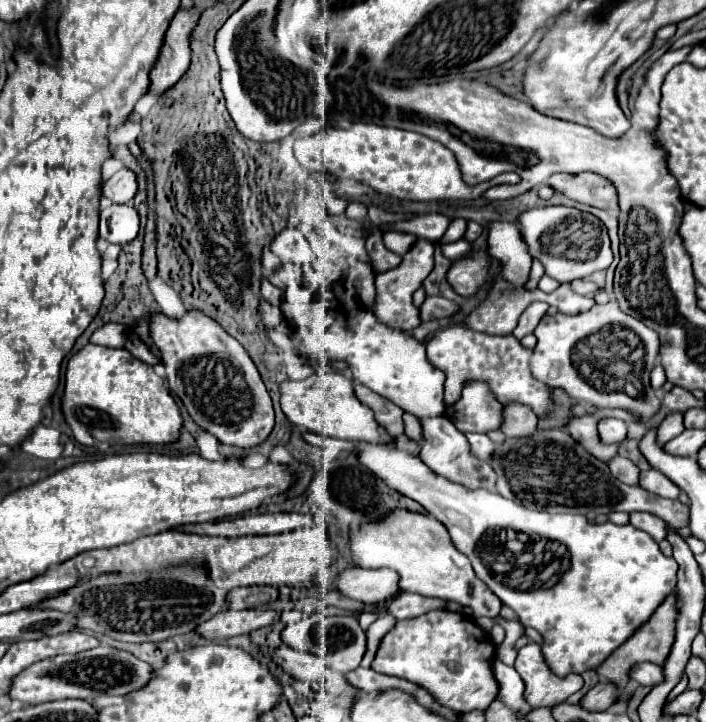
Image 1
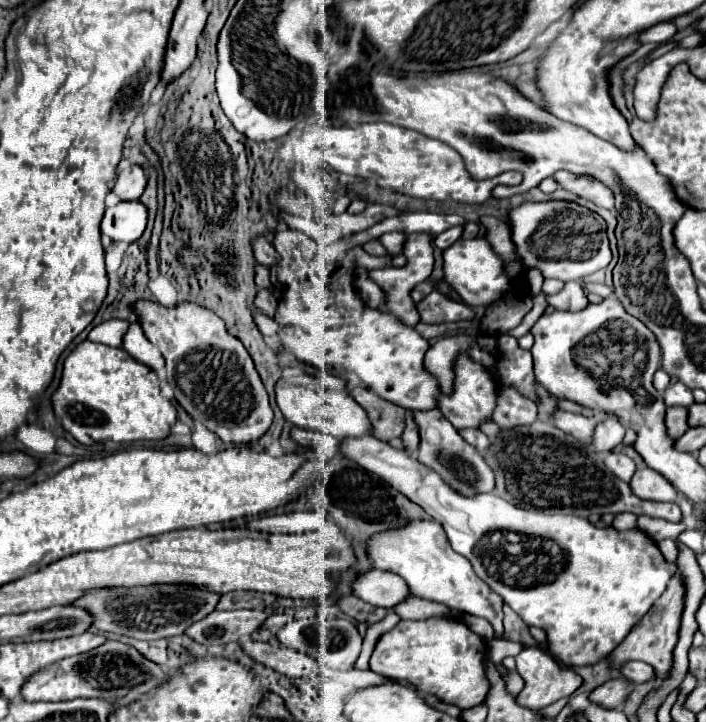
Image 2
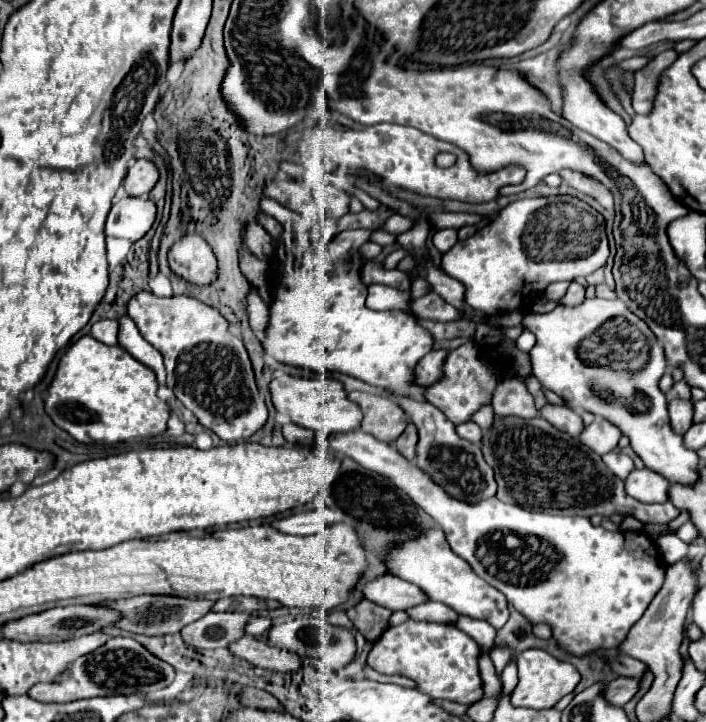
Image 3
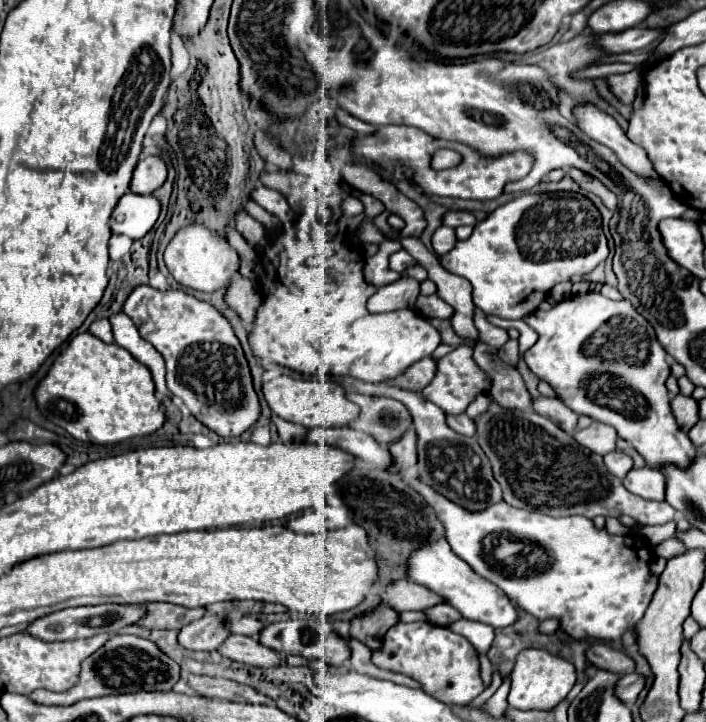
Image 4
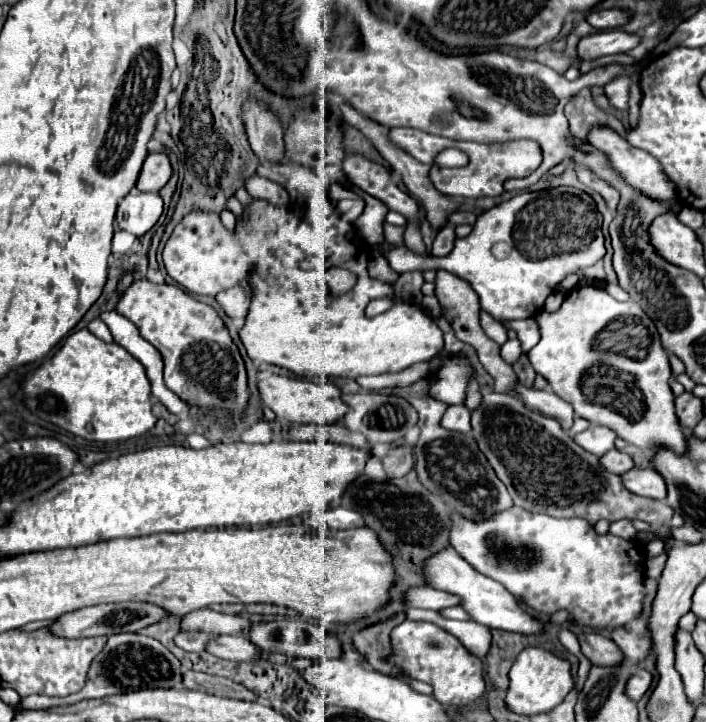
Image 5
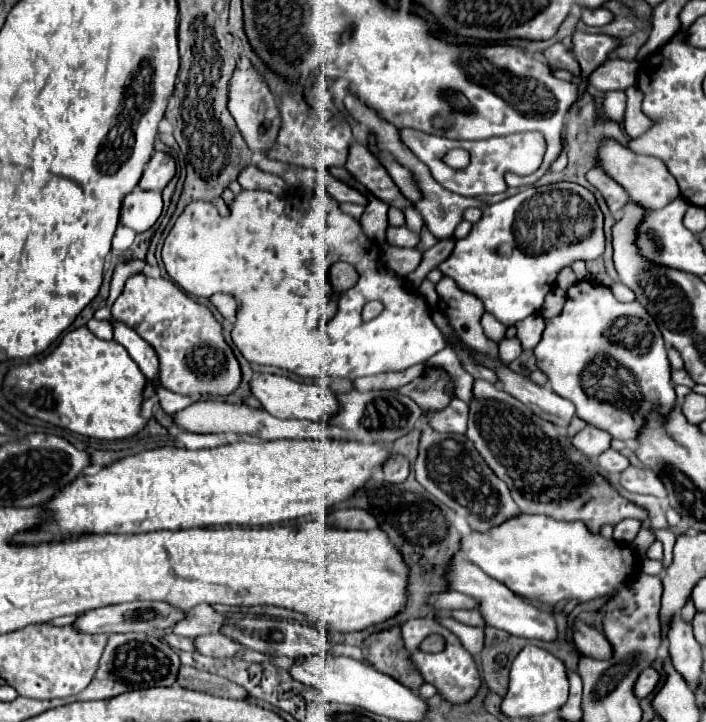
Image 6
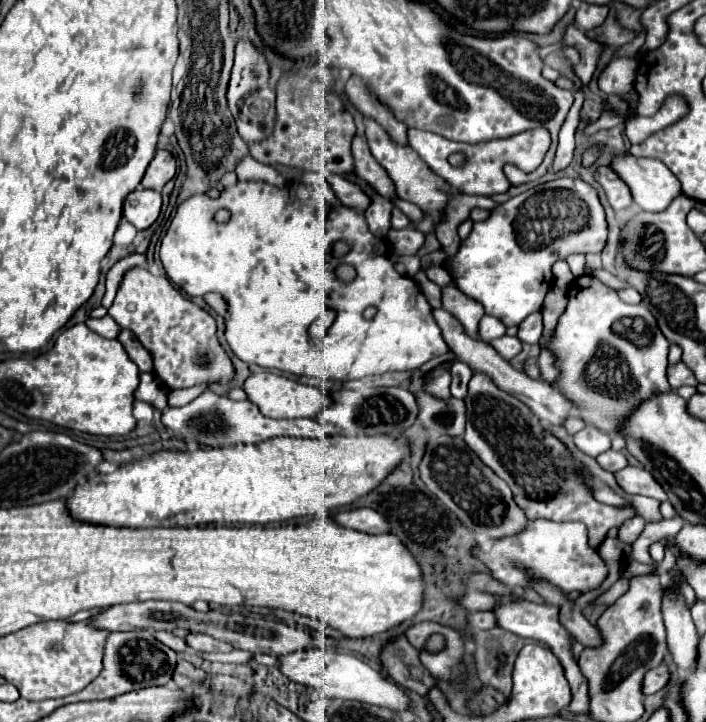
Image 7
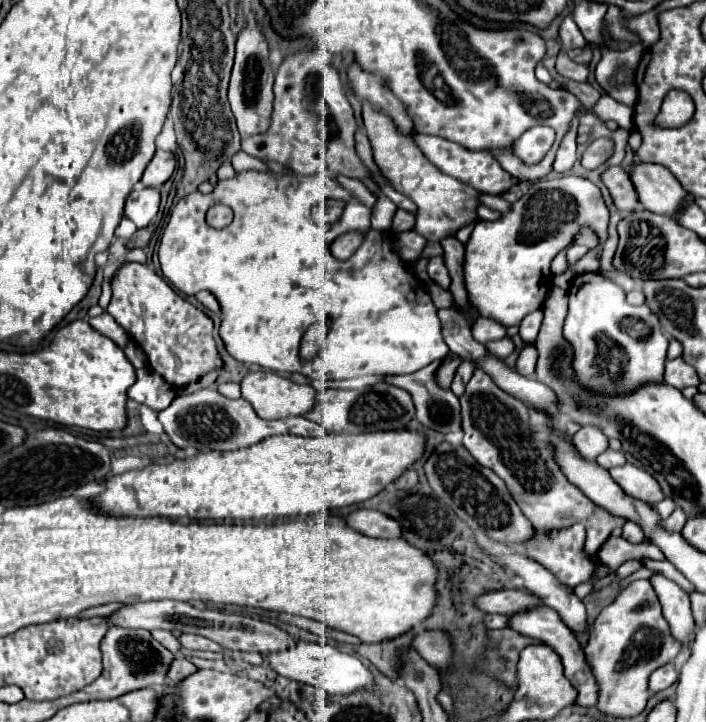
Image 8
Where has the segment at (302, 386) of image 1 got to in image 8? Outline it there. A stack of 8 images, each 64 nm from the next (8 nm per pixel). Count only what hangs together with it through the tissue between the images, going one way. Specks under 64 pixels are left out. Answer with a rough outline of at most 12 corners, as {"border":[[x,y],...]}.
{"border":[[250,372],[242,398],[260,418],[310,412],[318,392],[274,372]]}

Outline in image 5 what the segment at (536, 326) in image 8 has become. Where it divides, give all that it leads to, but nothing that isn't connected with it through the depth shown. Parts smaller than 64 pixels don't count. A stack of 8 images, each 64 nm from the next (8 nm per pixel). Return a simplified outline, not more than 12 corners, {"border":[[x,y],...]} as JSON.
{"border":[[534,318],[503,322],[516,330],[522,352],[530,352],[540,340]]}

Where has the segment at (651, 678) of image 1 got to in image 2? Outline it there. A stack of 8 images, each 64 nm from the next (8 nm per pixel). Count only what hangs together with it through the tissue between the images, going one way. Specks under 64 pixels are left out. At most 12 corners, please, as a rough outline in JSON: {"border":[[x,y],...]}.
{"border":[[626,662],[620,668],[624,678],[640,684],[656,676],[646,662]]}

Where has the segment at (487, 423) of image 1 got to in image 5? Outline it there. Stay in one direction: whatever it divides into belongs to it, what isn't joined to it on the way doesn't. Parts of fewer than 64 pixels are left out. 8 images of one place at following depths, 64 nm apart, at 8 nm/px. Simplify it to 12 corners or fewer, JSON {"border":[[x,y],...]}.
{"border":[[466,358],[446,362],[430,394],[446,404],[464,404],[472,368]]}

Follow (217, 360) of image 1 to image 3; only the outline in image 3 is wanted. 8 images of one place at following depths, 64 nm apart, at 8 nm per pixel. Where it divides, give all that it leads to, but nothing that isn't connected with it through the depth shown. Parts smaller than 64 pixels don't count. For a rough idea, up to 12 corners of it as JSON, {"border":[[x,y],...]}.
{"border":[[144,290],[128,302],[168,388],[226,442],[268,420],[218,310]]}

